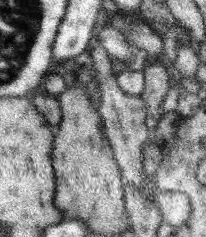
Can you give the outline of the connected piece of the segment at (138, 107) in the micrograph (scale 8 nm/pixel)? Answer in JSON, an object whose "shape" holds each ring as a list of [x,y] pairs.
{"shape":[[[100,45],[91,49],[90,55],[96,68],[96,76],[99,93],[101,93],[101,106],[98,108],[98,112],[103,119],[103,128],[107,141],[113,149],[113,159],[117,161],[119,169],[121,169],[122,182],[127,181],[135,187],[144,190],[145,178],[143,178],[144,170],[144,155],[143,144],[149,139],[149,131],[147,130],[146,120],[148,118],[148,108],[146,103],[143,102],[141,96],[133,96],[124,93],[115,81],[115,74],[110,71],[111,58],[108,56],[105,49]]]}

